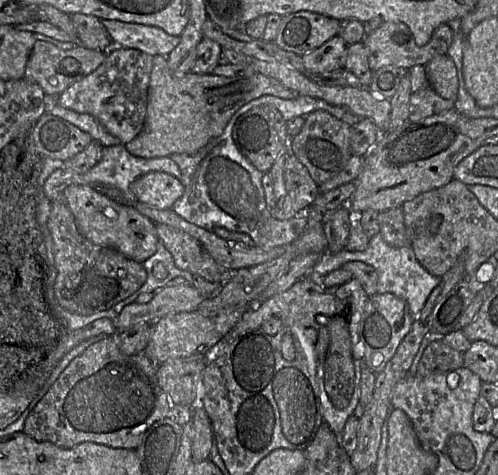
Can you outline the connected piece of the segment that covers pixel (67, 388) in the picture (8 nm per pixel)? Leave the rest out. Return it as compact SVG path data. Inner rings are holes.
M113 335L90 345L72 359L29 413L23 433L36 441L51 442L62 448L72 448L82 442L93 442L111 448L136 450L148 428L168 417L171 406L168 395L158 383L157 366L144 352L134 355L123 354Z

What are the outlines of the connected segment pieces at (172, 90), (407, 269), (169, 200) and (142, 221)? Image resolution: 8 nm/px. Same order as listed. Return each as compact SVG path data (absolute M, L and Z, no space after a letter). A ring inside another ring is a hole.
M157 55L153 58L144 127L137 137L124 146L131 155L141 158L192 154L211 139L220 136L232 116L243 105L263 95L282 99L299 96L279 80L260 72L252 76L234 77L189 72L177 77L170 71L167 57Z
M381 233L370 239L367 249L349 251L343 249L337 253L324 252L313 266L310 274L323 277L352 261L362 261L377 271L377 293L392 293L406 301L413 318L421 314L432 291L440 284L441 278L430 274L417 260L411 246L395 248L386 243Z
M154 171L136 179L131 190L138 202L157 209L172 209L174 203L183 195L184 186L174 176Z
M69 185L62 195L74 216L78 230L90 242L115 249L139 263L156 252L159 242L156 224L139 213L133 205L109 199L90 185Z

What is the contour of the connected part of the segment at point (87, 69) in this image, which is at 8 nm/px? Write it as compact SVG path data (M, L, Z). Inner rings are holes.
M36 41L27 61L24 79L39 85L47 95L59 96L69 86L95 71L103 63L106 56L107 52L91 50L81 44L77 44L70 50L62 50L49 42Z

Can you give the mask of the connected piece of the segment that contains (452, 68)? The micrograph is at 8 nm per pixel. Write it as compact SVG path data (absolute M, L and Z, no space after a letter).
M439 55L425 64L428 80L434 91L444 99L457 99L459 80L456 66L447 55Z

